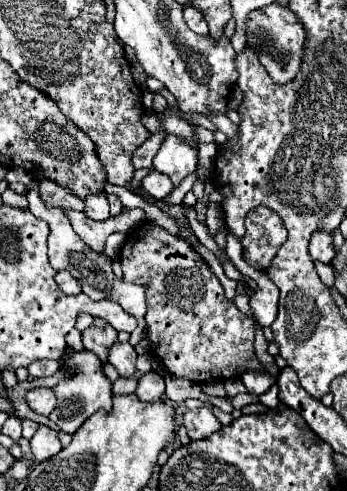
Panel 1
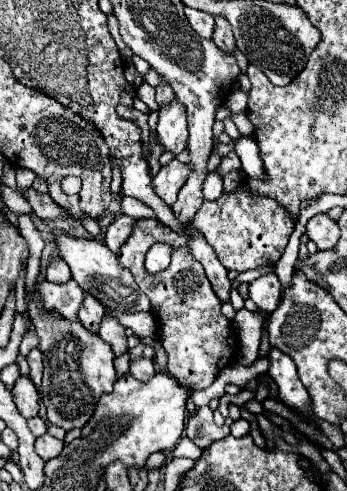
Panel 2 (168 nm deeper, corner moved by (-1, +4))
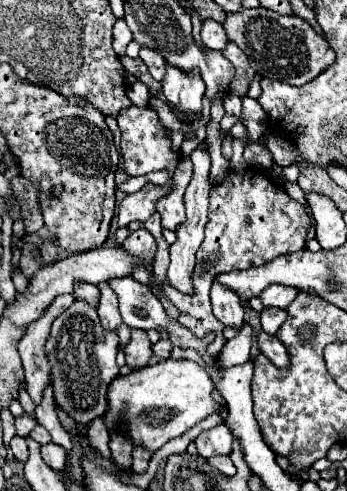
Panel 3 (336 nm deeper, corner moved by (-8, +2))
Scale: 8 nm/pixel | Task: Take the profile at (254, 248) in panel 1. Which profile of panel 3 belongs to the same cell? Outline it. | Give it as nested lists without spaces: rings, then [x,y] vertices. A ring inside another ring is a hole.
[[[248,168],[246,172],[248,174],[242,174],[242,176],[228,174],[222,184],[212,188],[212,194],[210,194],[212,216],[208,218],[206,236],[196,254],[196,268],[192,272],[194,294],[184,294],[180,290],[174,290],[168,282],[162,282],[162,286],[154,284],[156,240],[146,228],[138,228],[122,242],[122,248],[130,256],[144,260],[146,270],[150,272],[150,280],[152,280],[150,288],[158,286],[162,294],[180,310],[178,322],[184,328],[188,328],[198,338],[204,338],[208,332],[216,332],[216,338],[206,346],[212,358],[218,358],[222,346],[226,344],[226,338],[222,334],[224,324],[216,320],[216,316],[212,314],[212,304],[208,302],[214,276],[218,276],[220,272],[262,266],[282,254],[302,250],[306,246],[306,228],[310,226],[306,210],[296,200],[292,200],[282,188],[272,184],[272,180],[260,168]]]

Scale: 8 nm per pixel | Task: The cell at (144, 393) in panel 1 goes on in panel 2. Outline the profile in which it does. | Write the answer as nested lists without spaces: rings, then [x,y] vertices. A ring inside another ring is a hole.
[[[137,358],[129,362],[129,374],[135,376],[137,380],[149,380],[155,374],[155,366],[153,360],[145,360],[145,358]]]

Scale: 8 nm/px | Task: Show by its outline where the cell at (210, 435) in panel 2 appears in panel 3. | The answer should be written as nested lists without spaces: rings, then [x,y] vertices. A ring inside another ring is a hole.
[[[218,424],[206,432],[202,432],[196,440],[194,440],[198,454],[202,458],[210,458],[210,456],[218,456],[218,454],[230,454],[232,452],[232,434],[228,430],[226,424]]]

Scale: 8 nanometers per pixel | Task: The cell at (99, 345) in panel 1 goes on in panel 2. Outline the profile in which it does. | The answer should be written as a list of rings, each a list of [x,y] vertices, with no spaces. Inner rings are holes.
[[[85,294],[83,296],[83,302],[79,306],[77,316],[79,316],[79,320],[83,322],[83,326],[87,330],[97,332],[99,330],[99,324],[101,324],[101,318],[103,318],[103,312],[105,312],[105,306],[97,298]]]

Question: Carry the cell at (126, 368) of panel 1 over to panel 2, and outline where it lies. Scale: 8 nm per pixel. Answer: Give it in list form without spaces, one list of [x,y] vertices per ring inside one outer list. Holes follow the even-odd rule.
[[[105,312],[101,326],[99,326],[99,336],[111,344],[115,356],[121,356],[127,352],[127,336],[125,336],[125,328],[121,328],[121,324],[117,324],[117,320],[113,320],[113,316],[109,316]]]

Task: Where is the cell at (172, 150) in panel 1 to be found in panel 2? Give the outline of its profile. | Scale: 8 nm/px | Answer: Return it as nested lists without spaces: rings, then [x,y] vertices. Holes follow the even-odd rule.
[[[173,98],[167,106],[159,108],[159,124],[157,124],[157,136],[165,150],[171,150],[173,154],[179,154],[187,146],[187,120],[185,120],[185,108],[183,104]]]

